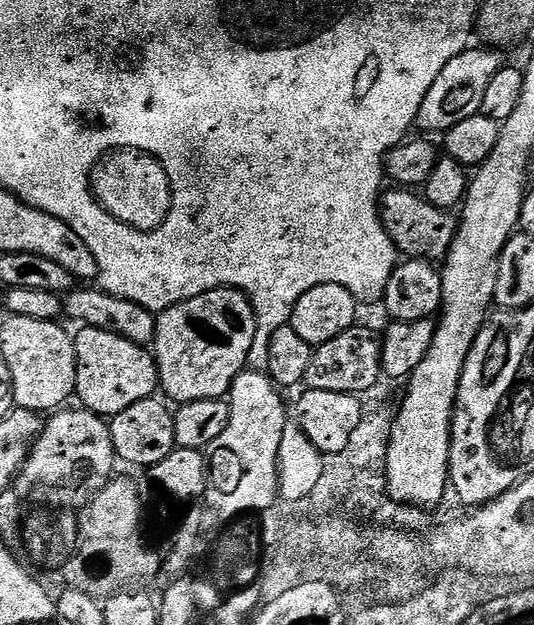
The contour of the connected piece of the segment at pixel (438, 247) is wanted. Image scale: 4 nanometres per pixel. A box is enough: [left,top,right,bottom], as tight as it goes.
[380,188,459,264]

